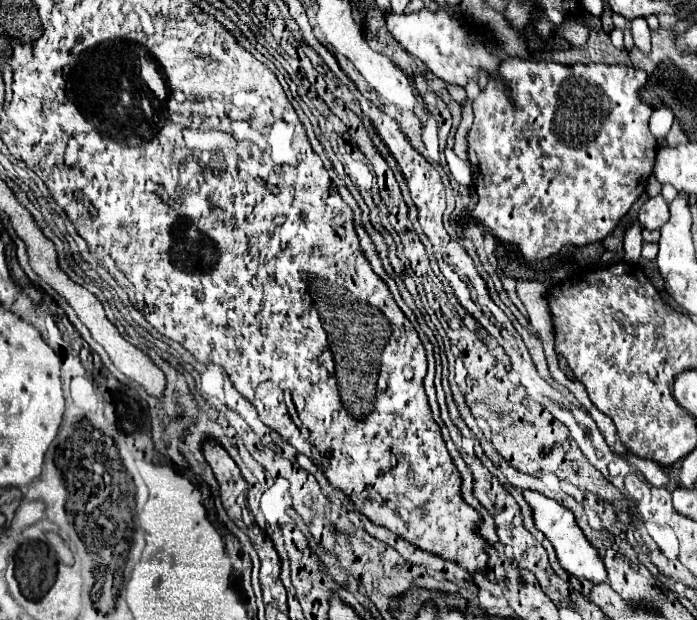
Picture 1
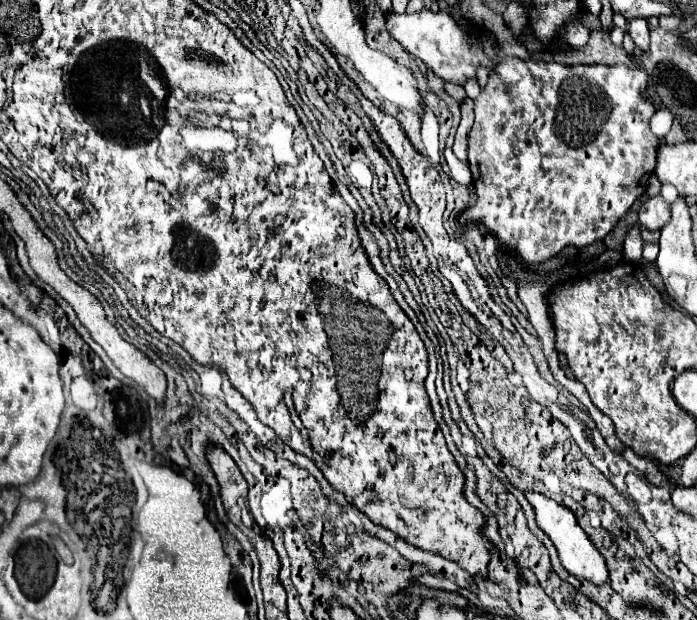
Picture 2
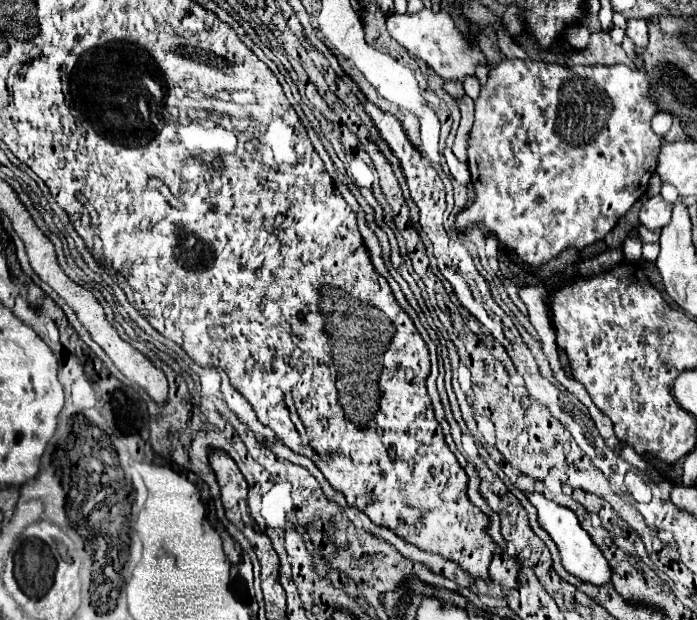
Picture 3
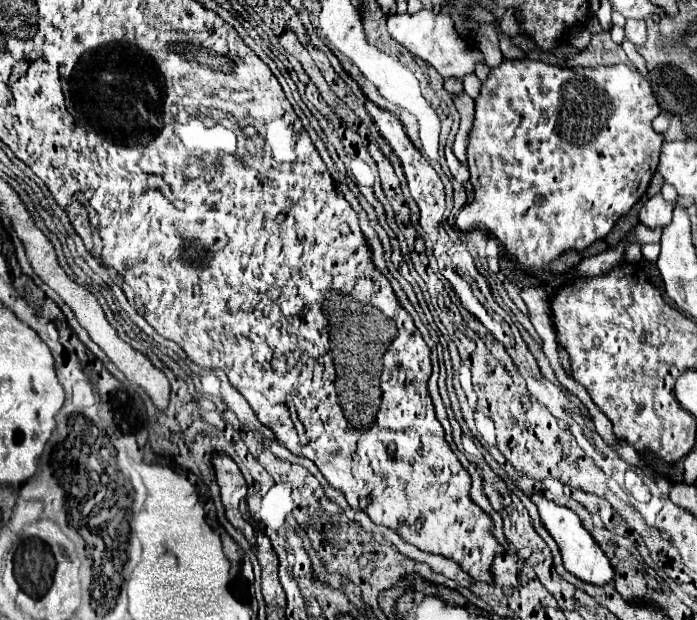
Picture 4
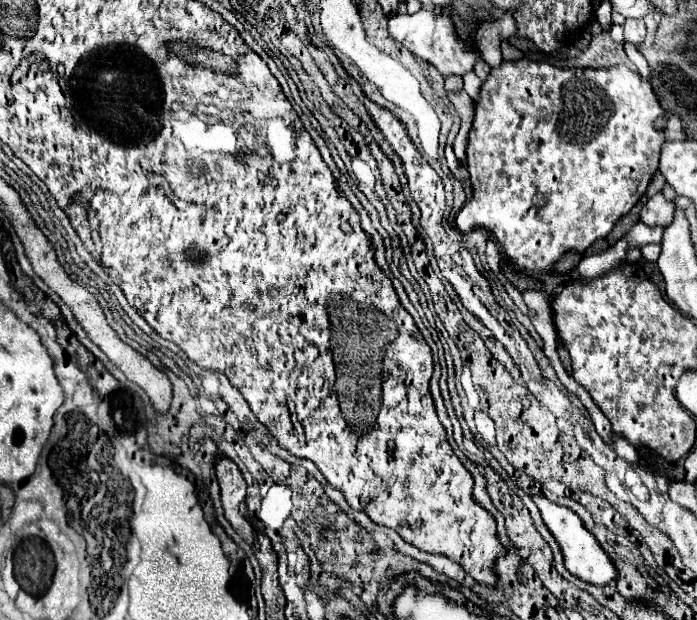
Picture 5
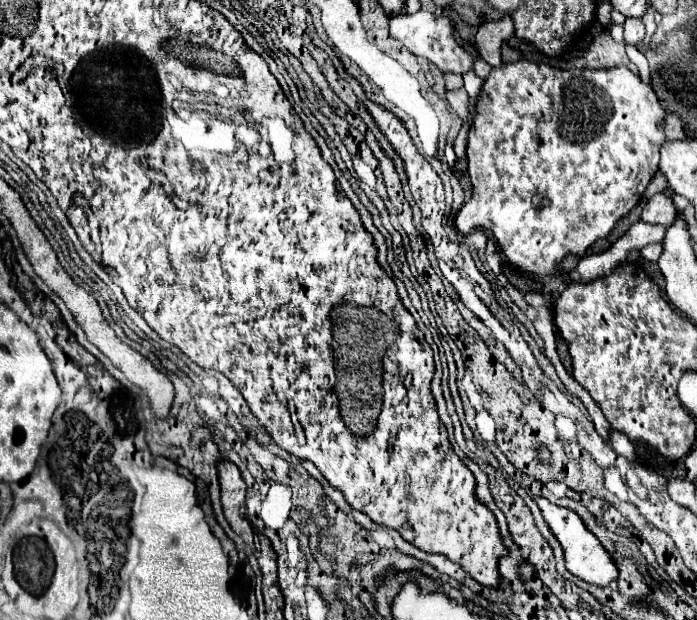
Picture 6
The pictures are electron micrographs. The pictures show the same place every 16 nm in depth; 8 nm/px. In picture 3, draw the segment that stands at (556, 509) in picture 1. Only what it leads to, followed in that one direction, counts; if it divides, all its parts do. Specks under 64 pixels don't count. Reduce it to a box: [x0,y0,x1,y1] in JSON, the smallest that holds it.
[526,494,612,584]

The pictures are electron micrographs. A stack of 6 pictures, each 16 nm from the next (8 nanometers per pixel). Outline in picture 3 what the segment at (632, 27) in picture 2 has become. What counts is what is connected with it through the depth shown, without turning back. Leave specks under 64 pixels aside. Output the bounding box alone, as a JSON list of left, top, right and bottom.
[626,20,648,46]

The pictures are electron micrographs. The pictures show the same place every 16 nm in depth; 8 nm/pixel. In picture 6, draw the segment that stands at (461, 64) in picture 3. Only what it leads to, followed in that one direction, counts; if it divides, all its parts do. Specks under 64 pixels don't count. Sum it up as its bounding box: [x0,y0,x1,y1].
[390,10,474,74]

